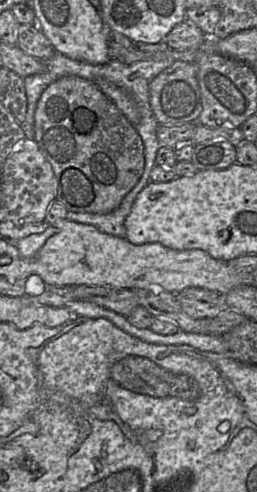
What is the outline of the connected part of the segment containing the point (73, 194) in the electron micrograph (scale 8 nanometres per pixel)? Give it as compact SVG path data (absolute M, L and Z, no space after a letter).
M65 76L52 82L37 103L34 129L34 140L55 175L55 199L68 211L95 214L114 211L144 172L141 136L92 81Z

